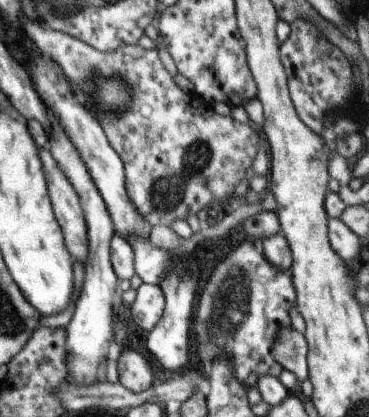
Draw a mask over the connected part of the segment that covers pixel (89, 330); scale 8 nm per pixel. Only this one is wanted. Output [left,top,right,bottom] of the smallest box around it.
[47,114,119,384]

